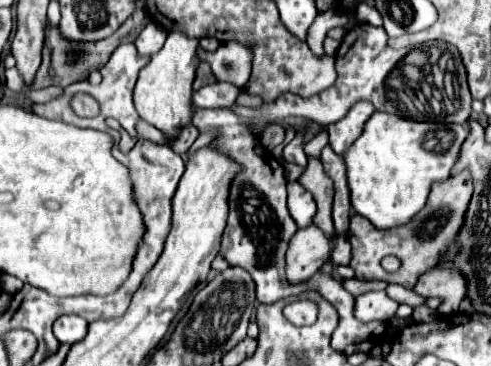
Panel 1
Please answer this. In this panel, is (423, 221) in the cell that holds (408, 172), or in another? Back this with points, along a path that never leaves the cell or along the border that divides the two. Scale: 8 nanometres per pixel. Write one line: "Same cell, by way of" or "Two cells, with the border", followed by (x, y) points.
Two cells, with the border (365, 217), (375, 227), (384, 230), (407, 223), (425, 206), (431, 192), (431, 185), (437, 181), (445, 181), (445, 179), (450, 177), (450, 174)

